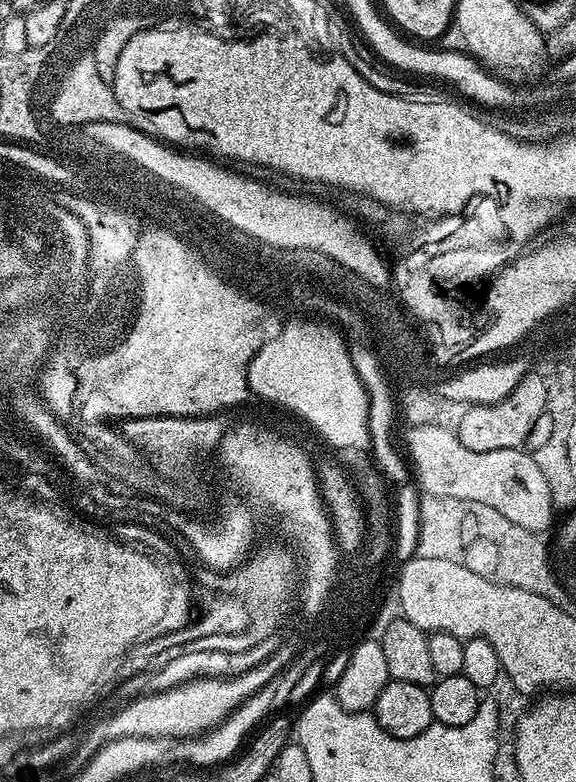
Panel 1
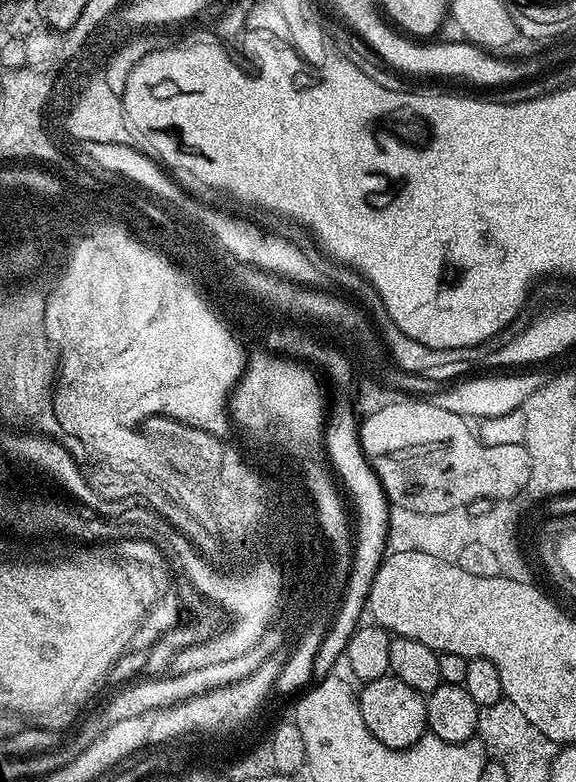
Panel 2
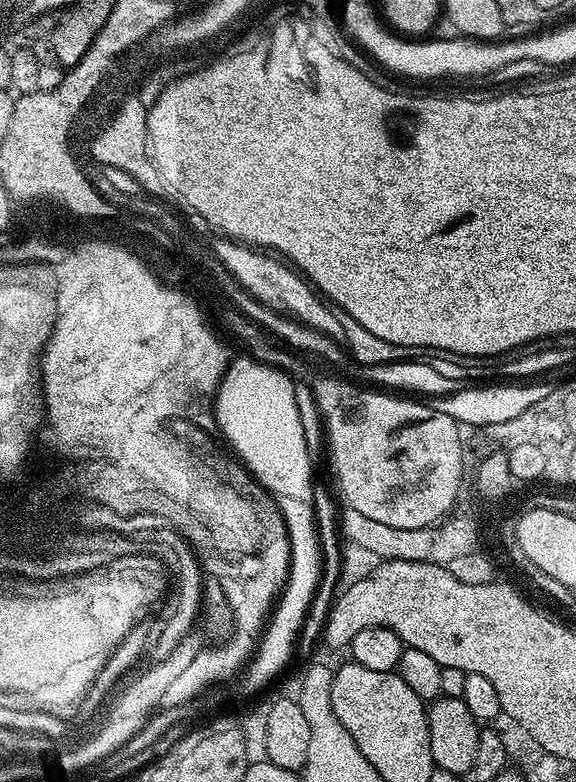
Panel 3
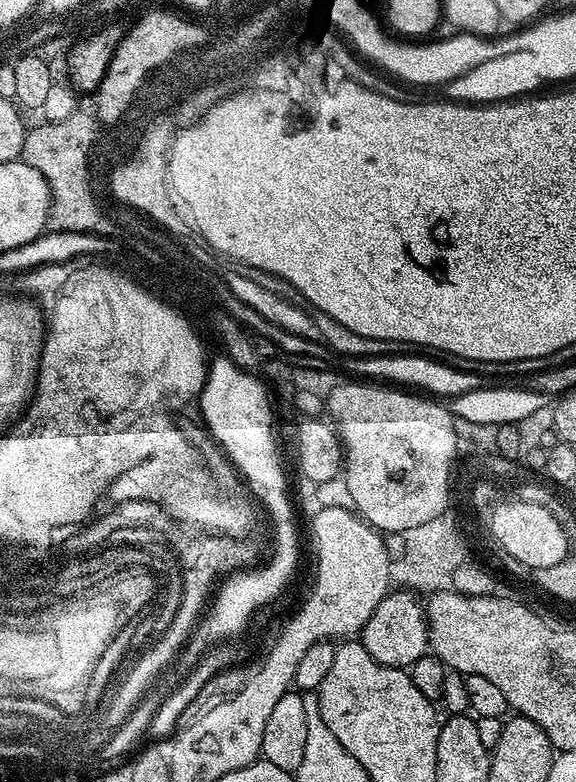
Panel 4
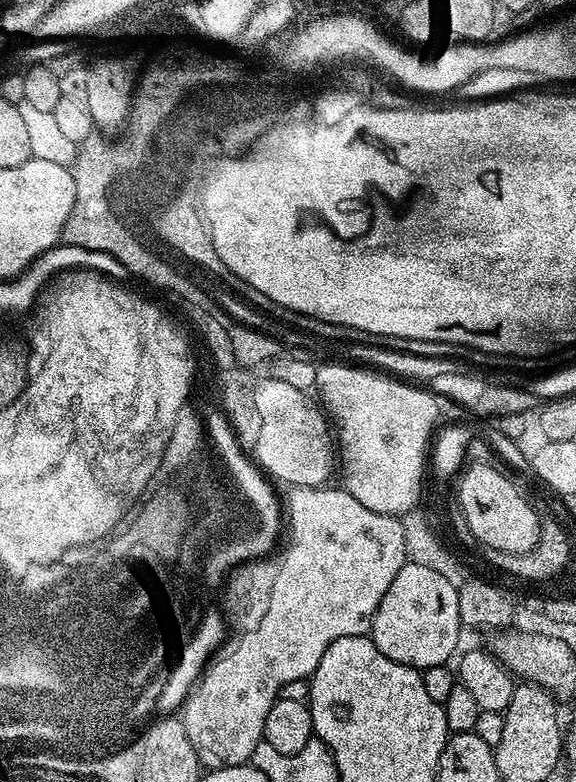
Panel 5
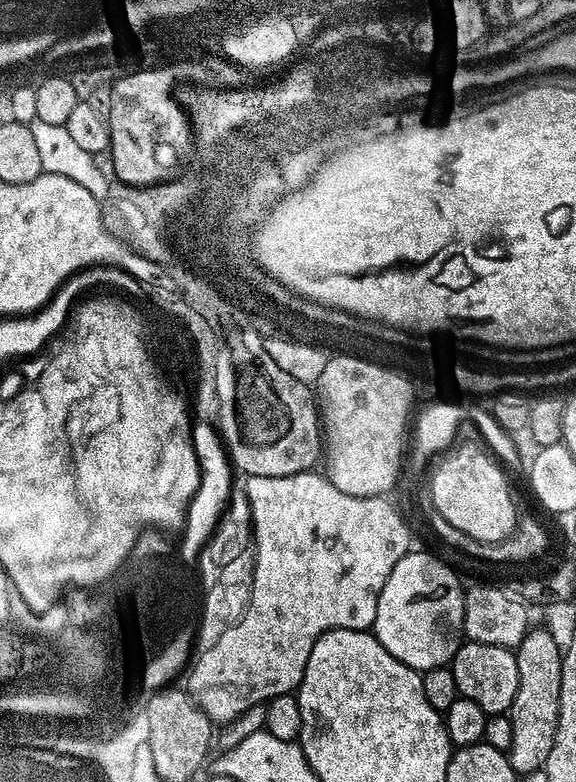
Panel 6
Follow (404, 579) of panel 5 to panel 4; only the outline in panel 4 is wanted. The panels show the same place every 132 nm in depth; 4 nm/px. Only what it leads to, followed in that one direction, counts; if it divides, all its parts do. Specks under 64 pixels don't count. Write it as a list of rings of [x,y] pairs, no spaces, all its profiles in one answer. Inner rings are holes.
[[[389,591],[388,595],[382,598],[382,602],[378,602],[374,614],[370,614],[366,626],[359,632],[358,642],[364,647],[366,654],[370,654],[370,658],[374,658],[379,664],[385,664],[391,668],[407,669],[415,660],[422,658],[429,651],[428,617],[425,605],[421,601],[420,604],[416,601],[418,596],[415,591],[400,591],[404,592]]]

